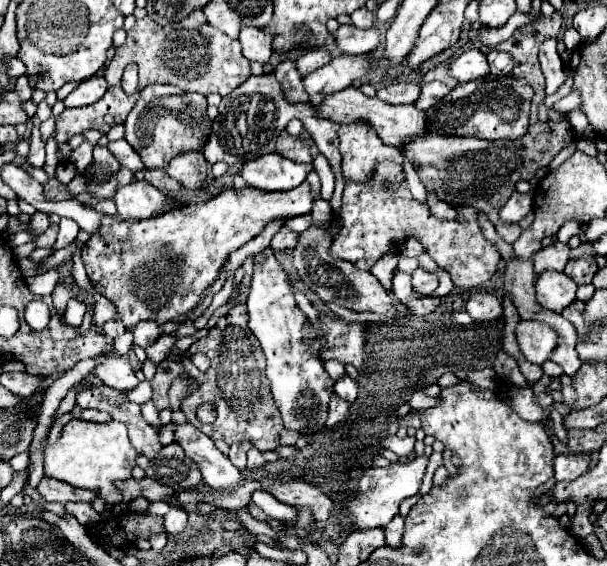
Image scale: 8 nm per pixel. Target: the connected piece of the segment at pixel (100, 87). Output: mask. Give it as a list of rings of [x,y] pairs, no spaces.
[[[91,77],[83,83],[79,83],[77,89],[73,89],[67,99],[65,105],[67,107],[87,107],[93,105],[97,99],[101,99],[107,91],[107,81],[103,77]]]

